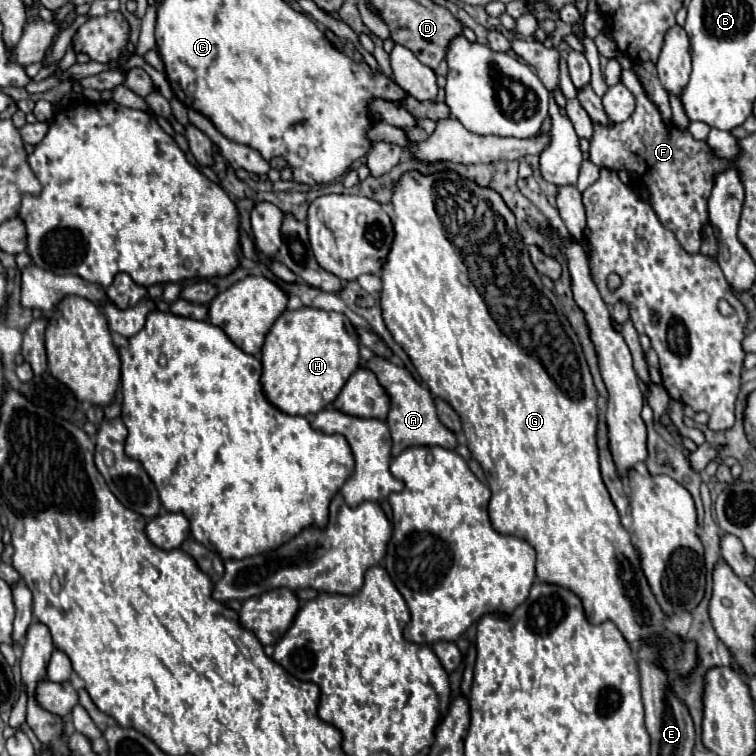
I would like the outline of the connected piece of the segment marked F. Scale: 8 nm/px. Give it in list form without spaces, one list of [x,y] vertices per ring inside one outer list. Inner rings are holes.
[[[631,69],[623,71],[621,83],[625,83],[625,87],[635,95],[635,111],[623,123],[609,127],[593,123],[593,137],[589,139],[589,161],[615,171],[629,169],[631,185],[643,185],[647,191],[647,201],[659,221],[669,231],[673,231],[675,239],[687,253],[699,253],[701,231],[703,225],[709,223],[707,199],[711,195],[715,175],[729,169],[729,161],[713,155],[709,145],[705,141],[693,139],[687,129],[663,123],[659,109],[645,95],[637,75]]]

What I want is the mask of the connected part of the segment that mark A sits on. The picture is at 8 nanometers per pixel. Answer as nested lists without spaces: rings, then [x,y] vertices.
[[[373,355],[369,361],[365,361],[365,365],[369,371],[373,371],[381,383],[381,387],[385,389],[385,393],[389,395],[389,415],[387,415],[387,427],[391,431],[391,455],[399,455],[403,449],[413,447],[413,445],[439,445],[445,449],[455,449],[457,447],[457,437],[453,435],[453,431],[449,431],[437,417],[435,417],[435,405],[431,399],[429,389],[425,389],[423,385],[419,385],[411,373],[395,363],[391,363],[385,357],[377,357]]]

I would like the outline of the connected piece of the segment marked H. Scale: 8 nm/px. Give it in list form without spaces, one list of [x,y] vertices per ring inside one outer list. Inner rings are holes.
[[[301,307],[297,311],[285,311],[267,333],[263,351],[261,351],[261,387],[269,403],[287,415],[309,415],[329,407],[351,373],[359,367],[359,341],[355,327],[343,313],[321,311],[313,307]]]

